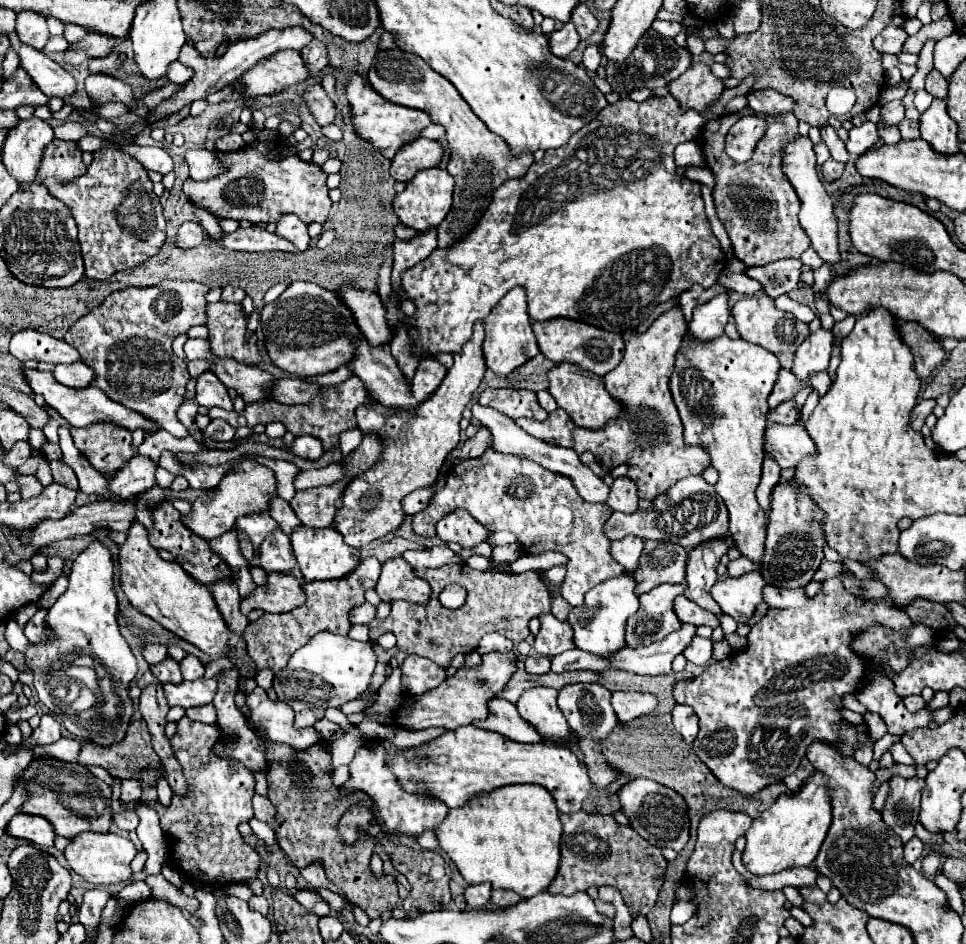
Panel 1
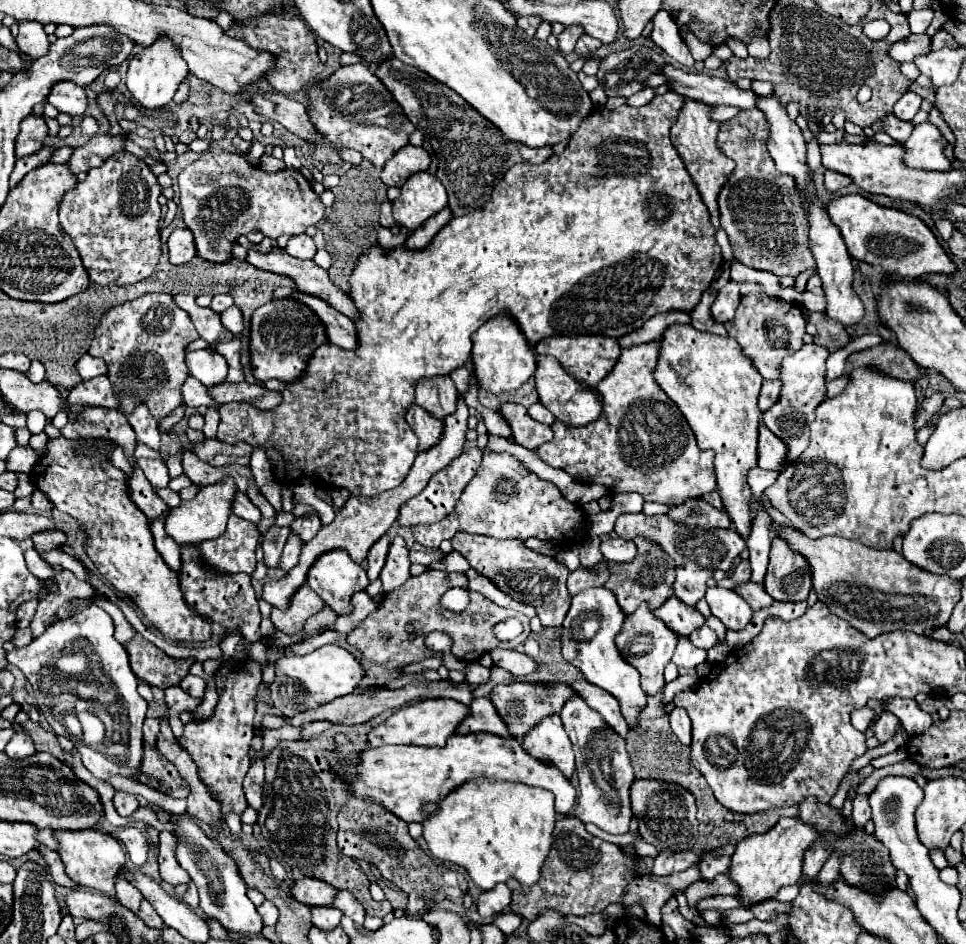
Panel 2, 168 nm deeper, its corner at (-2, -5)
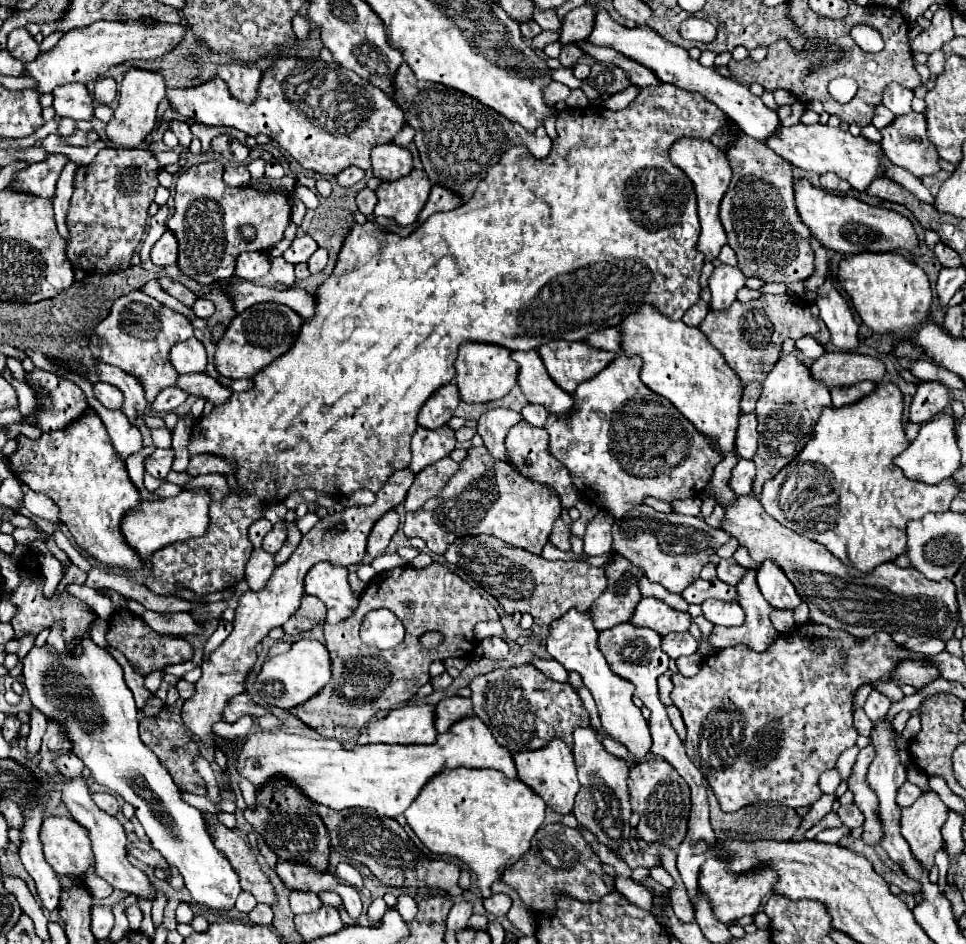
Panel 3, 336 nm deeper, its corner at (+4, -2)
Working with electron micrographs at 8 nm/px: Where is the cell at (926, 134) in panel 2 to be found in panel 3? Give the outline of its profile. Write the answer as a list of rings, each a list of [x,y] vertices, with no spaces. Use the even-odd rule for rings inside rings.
[[[911,111],[909,115],[895,117],[891,125],[881,129],[881,135],[881,147],[893,165],[911,171],[915,177],[927,177],[939,171],[939,155],[927,139],[923,113]]]

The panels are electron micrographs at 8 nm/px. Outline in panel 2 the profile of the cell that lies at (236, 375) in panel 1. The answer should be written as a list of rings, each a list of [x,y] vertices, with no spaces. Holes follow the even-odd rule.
[[[203,348],[187,354],[187,366],[193,378],[203,382],[205,386],[217,386],[219,382],[225,382],[225,376],[229,372],[227,360],[215,352],[215,348]]]

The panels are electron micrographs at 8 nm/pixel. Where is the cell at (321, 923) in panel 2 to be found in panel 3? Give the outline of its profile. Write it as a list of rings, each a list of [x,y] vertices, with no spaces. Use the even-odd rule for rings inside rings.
[[[291,891],[289,893],[289,903],[291,903],[291,911],[295,915],[299,913],[311,913],[311,911],[317,911],[321,907],[321,901],[317,897],[317,893],[313,891]]]

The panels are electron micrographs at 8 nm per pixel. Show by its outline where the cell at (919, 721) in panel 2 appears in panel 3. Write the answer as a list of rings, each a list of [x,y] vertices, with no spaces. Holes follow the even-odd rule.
[[[873,691],[873,693],[867,697],[865,705],[863,705],[863,709],[865,709],[865,713],[867,713],[867,717],[869,717],[871,721],[887,715],[889,707],[891,707],[891,701],[889,701],[883,693],[879,693],[879,691]]]

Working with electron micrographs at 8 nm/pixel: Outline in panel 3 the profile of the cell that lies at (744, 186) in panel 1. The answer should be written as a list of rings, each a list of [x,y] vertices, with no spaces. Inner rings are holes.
[[[727,123],[735,131],[735,143],[727,149],[727,159],[733,169],[733,181],[727,189],[727,195],[721,201],[721,223],[727,231],[729,247],[737,253],[739,257],[739,269],[743,271],[745,277],[759,277],[763,283],[795,283],[803,281],[813,275],[813,259],[815,253],[811,249],[809,237],[811,231],[807,225],[799,219],[799,213],[795,211],[795,199],[793,199],[793,173],[791,173],[791,163],[785,159],[779,159],[775,151],[771,151],[765,143],[745,137],[735,123]]]

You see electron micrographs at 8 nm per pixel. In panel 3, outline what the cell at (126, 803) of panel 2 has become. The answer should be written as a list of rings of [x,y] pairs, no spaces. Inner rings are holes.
[[[95,793],[95,795],[93,795],[93,801],[95,801],[95,805],[97,805],[99,809],[103,809],[103,811],[109,813],[109,815],[117,815],[117,811],[119,811],[117,799],[115,799],[113,795],[109,795],[109,793]]]

